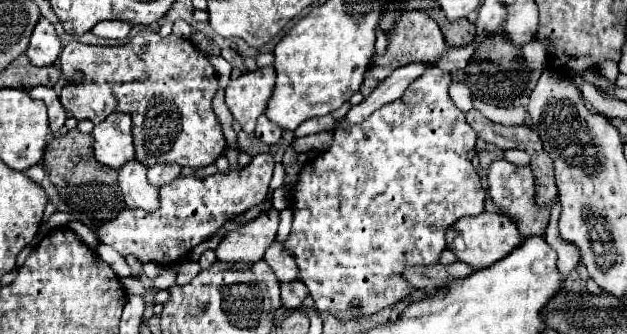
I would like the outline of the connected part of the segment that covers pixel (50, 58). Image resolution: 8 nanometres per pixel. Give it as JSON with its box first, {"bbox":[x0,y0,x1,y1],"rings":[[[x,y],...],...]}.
{"bbox":[27,17,61,65],"rings":[[[41,17],[35,25],[27,49],[27,57],[33,65],[55,65],[61,53],[61,43],[55,33],[55,27]]]}

